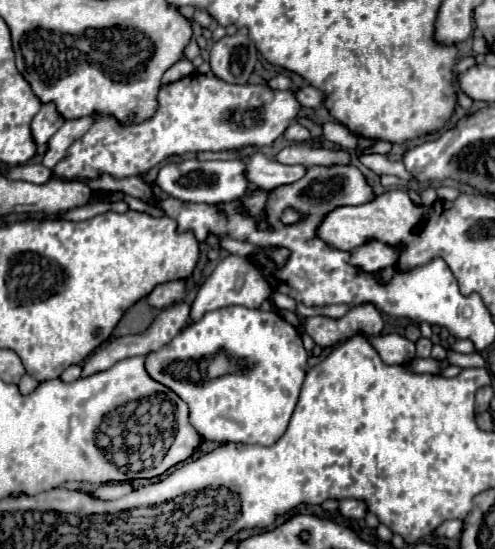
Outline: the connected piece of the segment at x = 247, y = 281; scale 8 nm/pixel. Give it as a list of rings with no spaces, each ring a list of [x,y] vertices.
[[[228,255],[220,261],[220,265],[214,269],[214,273],[202,283],[196,299],[190,305],[190,321],[200,321],[208,309],[220,309],[228,305],[244,305],[250,309],[258,309],[262,301],[268,301],[272,295],[272,289],[268,289],[268,281],[260,277],[260,269],[252,265],[250,261],[244,261],[244,257]]]

